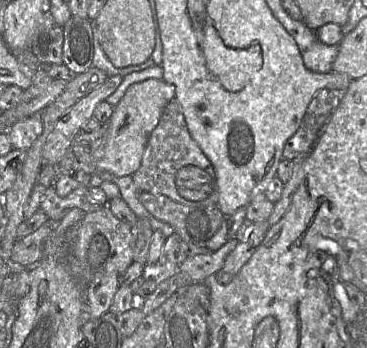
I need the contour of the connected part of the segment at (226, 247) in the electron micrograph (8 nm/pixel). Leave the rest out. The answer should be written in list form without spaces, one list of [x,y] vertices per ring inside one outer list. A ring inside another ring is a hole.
[[[236,238],[229,239],[221,248],[208,254],[188,256],[180,265],[180,272],[187,274],[189,284],[204,283],[207,277],[217,274],[228,254],[238,244]]]

